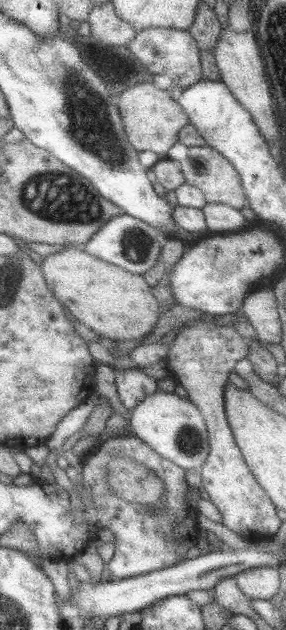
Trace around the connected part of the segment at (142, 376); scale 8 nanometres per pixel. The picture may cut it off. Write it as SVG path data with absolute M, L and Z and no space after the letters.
M141 368L117 370L117 389L120 399L130 411L140 405L142 400L158 393L161 387L160 381L144 373Z

